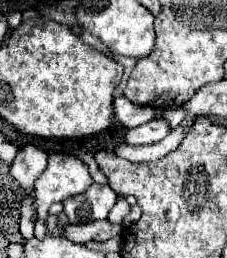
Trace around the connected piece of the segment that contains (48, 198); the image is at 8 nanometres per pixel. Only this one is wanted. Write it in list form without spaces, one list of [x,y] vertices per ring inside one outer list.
[[[63,153],[49,155],[47,169],[35,181],[39,217],[43,219],[43,223],[51,203],[63,201],[71,195],[79,195],[91,183],[93,179],[89,175],[87,163],[83,163],[73,155],[63,155]]]

